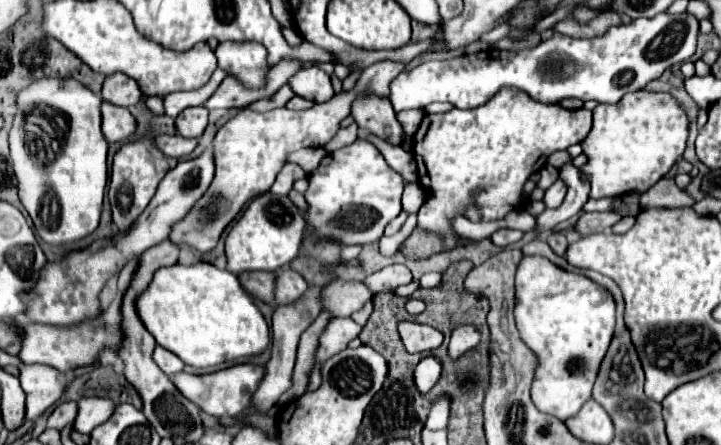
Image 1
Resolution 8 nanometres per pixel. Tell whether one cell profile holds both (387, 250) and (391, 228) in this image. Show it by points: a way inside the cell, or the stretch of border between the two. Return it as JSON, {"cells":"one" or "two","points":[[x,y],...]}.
{"cells":"two","points":[[384,235],[392,236],[396,234],[401,229],[409,215]]}

